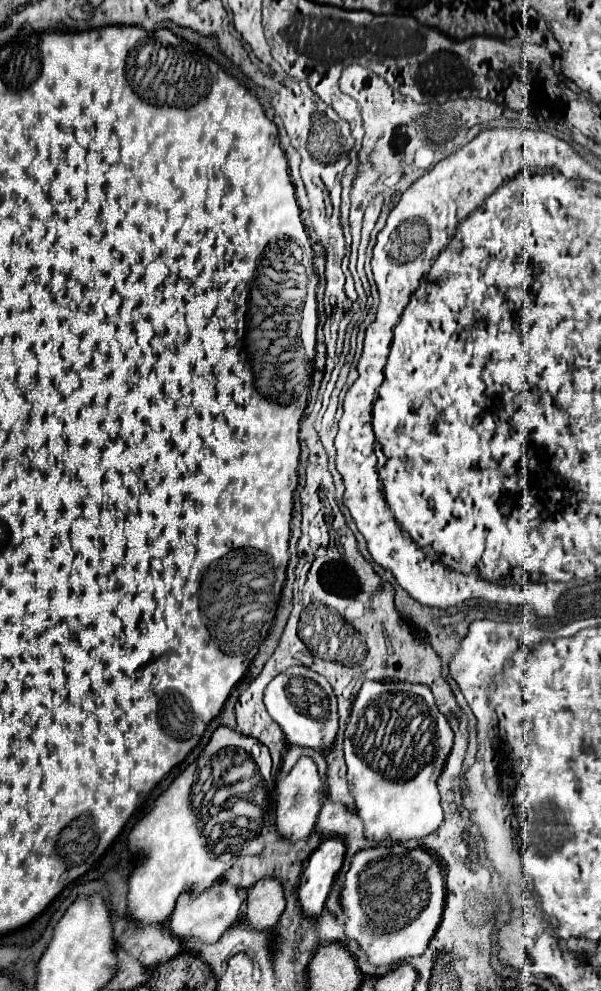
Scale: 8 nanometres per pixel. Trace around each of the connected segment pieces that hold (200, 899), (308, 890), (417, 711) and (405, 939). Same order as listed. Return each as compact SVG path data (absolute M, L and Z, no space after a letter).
M219 879L199 895L181 893L181 897L177 899L177 905L169 917L169 929L177 937L197 937L203 943L215 943L223 935L223 931L229 929L237 921L241 903L243 901L239 897L239 889L233 887L231 883L227 883L225 879Z
M339 837L325 839L311 853L299 883L299 903L305 915L317 917L323 911L333 879L341 869L343 855L345 855L345 843Z
M365 681L351 709L345 727L345 763L349 787L355 797L355 809L365 825L365 837L371 841L409 841L431 835L443 821L437 779L453 747L453 729L449 719L437 709L435 697L427 685L403 681Z
M401 845L363 849L353 857L351 869L345 875L341 905L347 915L345 935L359 943L359 947L367 953L369 963L393 965L421 955L427 949L429 939L441 923L441 913L445 907L445 879L437 859L427 849L405 849Z

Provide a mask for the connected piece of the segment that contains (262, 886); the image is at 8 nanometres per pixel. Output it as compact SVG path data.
M263 877L247 893L247 921L253 929L271 929L277 925L283 909L283 885L277 877Z

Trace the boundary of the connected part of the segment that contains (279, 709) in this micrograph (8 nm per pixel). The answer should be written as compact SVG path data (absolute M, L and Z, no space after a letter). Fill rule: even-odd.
M293 665L287 671L279 673L265 689L265 707L269 715L273 717L273 721L277 721L279 727L283 729L287 743L321 749L321 751L327 751L327 747L333 745L337 729L339 729L337 699L327 679L311 671L309 667Z

